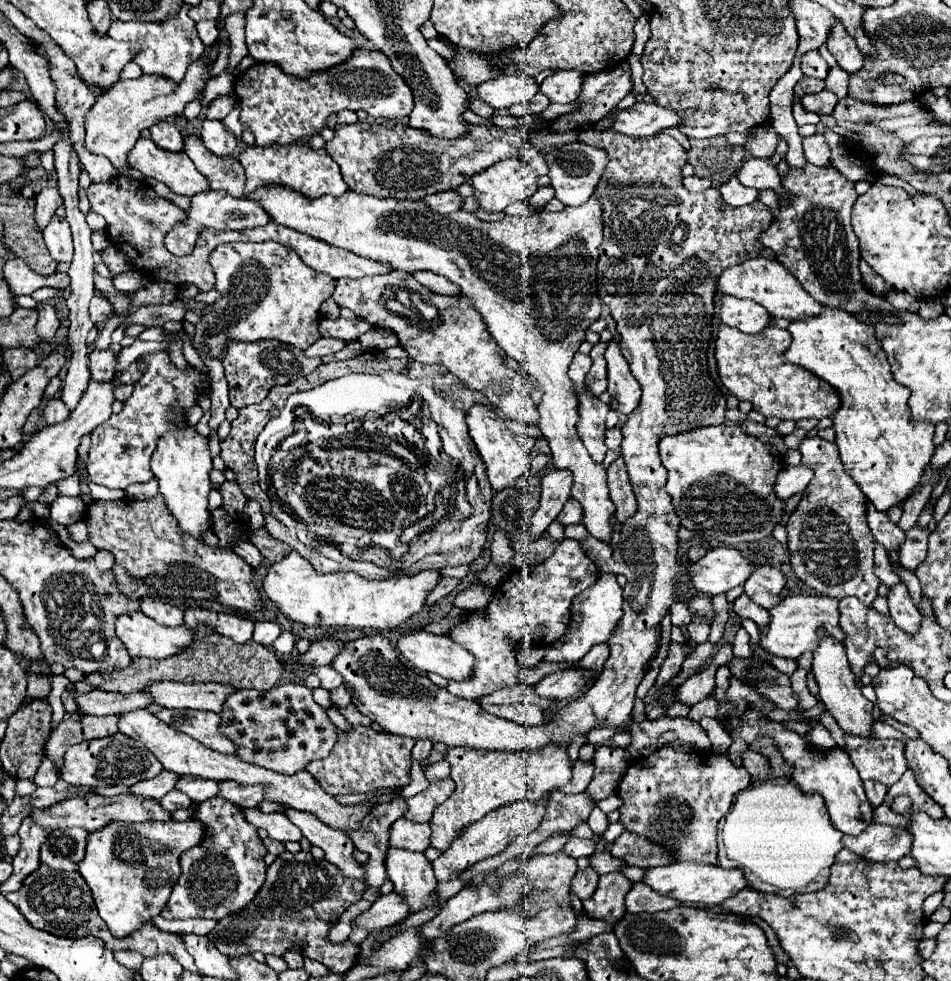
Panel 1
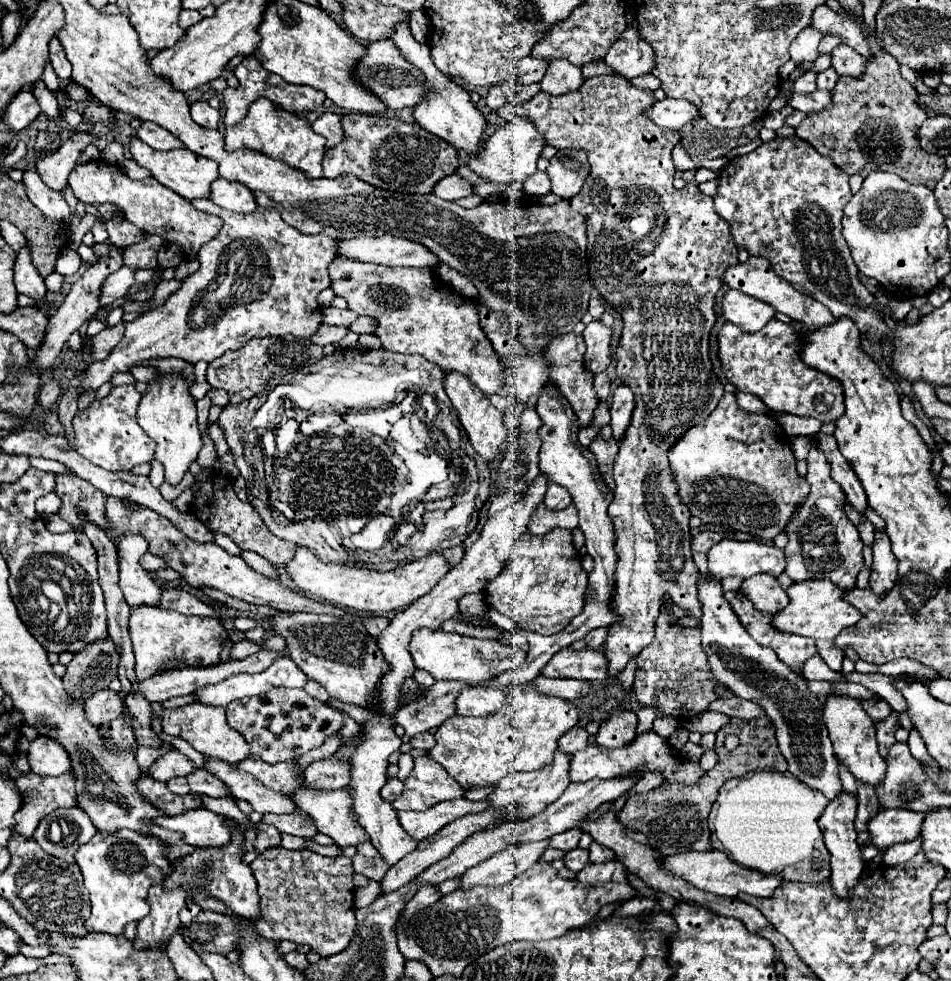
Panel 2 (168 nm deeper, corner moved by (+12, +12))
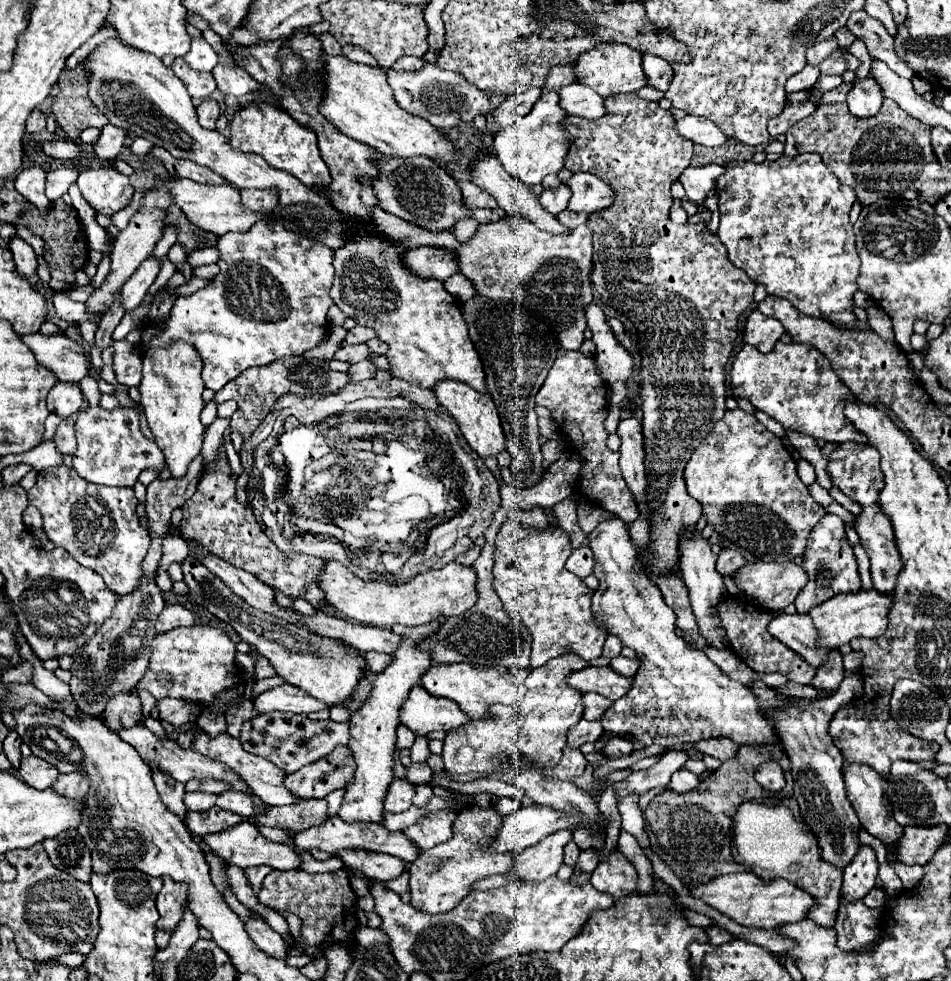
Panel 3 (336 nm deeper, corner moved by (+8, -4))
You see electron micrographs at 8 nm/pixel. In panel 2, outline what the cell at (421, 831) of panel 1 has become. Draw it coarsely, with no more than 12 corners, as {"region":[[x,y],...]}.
{"region":[[466,798],[428,810],[398,810],[402,828],[424,840],[448,822],[488,808],[488,800]]}

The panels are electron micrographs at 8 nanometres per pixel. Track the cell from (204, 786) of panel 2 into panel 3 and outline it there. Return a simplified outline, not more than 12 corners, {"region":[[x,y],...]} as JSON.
{"region":[[228,790],[218,796],[218,808],[250,820],[256,812],[254,794]]}

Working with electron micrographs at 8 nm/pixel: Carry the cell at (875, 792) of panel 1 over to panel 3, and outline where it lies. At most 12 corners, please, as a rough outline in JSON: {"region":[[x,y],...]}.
{"region":[[870,846],[848,868],[840,900],[862,900],[878,878]]}

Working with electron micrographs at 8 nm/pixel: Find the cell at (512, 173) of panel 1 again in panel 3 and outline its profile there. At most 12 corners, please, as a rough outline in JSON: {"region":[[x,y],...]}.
{"region":[[558,92],[494,136],[496,158],[526,186],[564,168],[570,138]]}

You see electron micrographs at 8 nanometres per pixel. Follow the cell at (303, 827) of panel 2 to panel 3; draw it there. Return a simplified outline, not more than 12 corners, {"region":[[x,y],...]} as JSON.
{"region":[[340,816],[294,836],[298,850],[370,850],[412,864],[404,832]]}

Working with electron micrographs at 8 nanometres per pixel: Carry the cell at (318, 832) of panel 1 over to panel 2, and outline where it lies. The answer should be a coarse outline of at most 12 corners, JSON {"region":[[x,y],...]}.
{"region":[[208,758],[206,770],[260,814],[298,810],[252,774]]}

